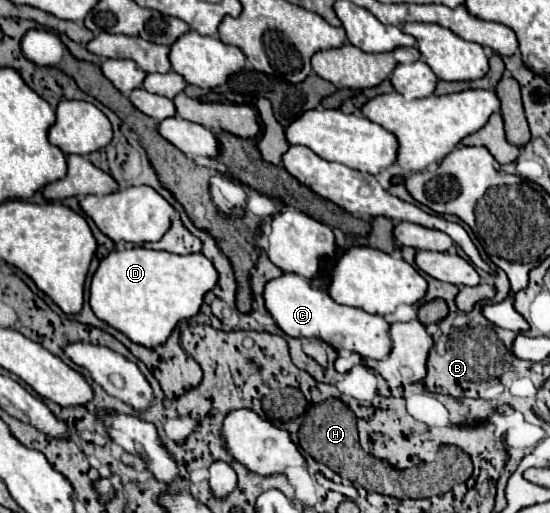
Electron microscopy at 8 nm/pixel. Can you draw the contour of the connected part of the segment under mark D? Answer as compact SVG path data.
M132 247L112 251L100 261L92 277L90 305L98 319L124 333L132 343L156 349L168 341L180 321L198 315L204 295L212 291L216 283L218 271L202 253L172 255L166 251Z

